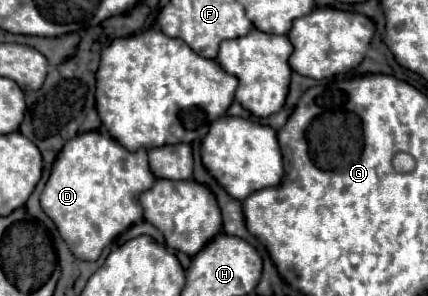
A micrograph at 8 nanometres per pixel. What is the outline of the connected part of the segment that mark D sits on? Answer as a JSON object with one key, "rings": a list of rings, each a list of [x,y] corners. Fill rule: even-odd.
{"rings":[[[86,131],[78,133],[74,139],[70,139],[64,147],[62,153],[58,153],[52,173],[46,181],[46,187],[40,195],[40,203],[44,213],[56,223],[62,239],[70,247],[70,251],[86,261],[96,261],[106,245],[110,245],[122,231],[126,231],[130,225],[142,221],[142,207],[140,207],[140,193],[150,189],[150,185],[156,181],[154,173],[150,171],[148,165],[148,155],[146,149],[138,151],[128,151],[126,147],[118,145],[106,131]]]}

